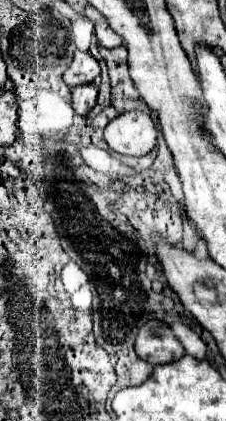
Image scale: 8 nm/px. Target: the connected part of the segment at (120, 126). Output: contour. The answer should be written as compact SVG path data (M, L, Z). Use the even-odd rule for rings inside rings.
M127 111L105 127L105 141L121 155L141 157L157 145L157 127L147 111Z

